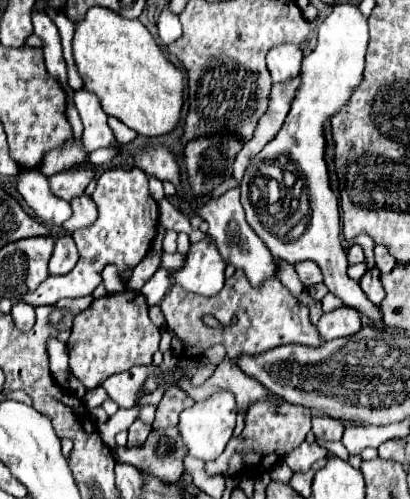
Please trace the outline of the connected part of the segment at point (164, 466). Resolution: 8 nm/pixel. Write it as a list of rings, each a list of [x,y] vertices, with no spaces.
[[[175,427],[153,429],[149,439],[141,447],[135,449],[117,447],[113,451],[117,461],[125,461],[135,467],[141,467],[145,473],[165,483],[177,481],[185,471],[183,467],[185,445]]]

